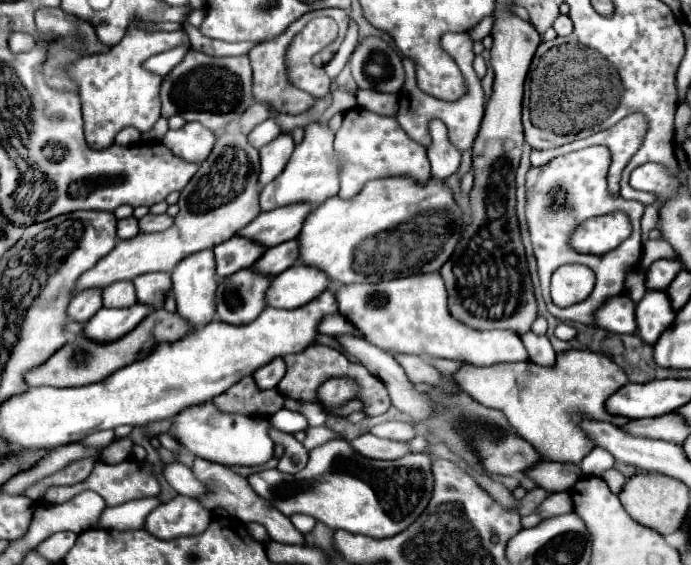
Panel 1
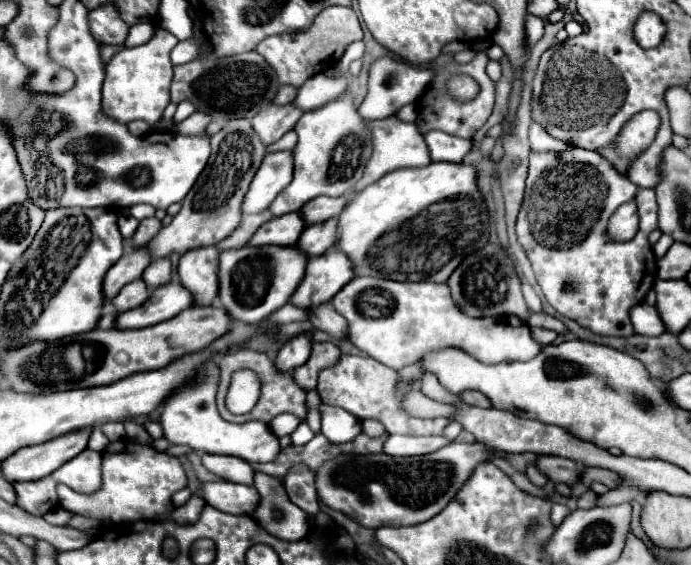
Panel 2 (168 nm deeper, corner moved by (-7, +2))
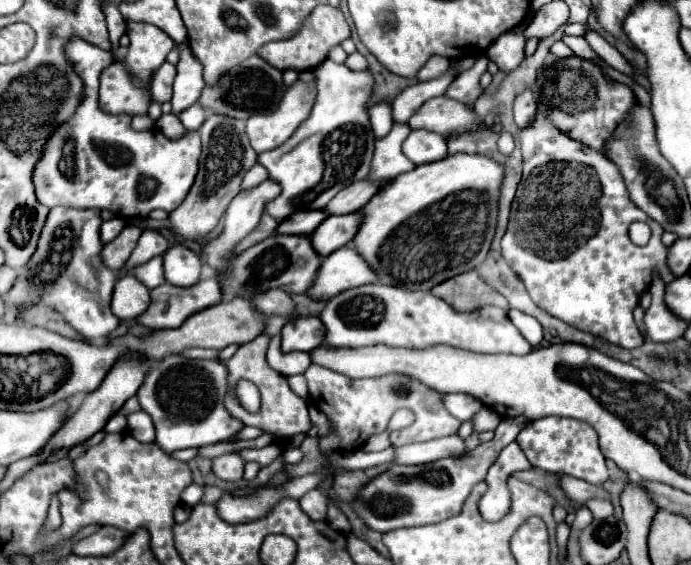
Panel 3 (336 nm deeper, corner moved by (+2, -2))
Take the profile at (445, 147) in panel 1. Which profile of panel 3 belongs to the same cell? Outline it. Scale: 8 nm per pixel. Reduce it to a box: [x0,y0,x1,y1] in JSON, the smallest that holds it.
[402,130,448,164]

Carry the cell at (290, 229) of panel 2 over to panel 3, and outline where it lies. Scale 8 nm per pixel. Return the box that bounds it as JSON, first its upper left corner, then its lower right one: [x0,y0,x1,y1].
[278,210,328,234]

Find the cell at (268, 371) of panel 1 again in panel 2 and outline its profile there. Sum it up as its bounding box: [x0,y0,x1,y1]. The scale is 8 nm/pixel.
[273,334,311,372]

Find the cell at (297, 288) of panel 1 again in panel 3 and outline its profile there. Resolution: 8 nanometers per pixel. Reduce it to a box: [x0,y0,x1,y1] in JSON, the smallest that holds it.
[308,246,378,300]

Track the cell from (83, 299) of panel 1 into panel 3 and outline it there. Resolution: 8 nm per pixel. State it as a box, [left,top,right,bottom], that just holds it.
[126,230,170,272]

